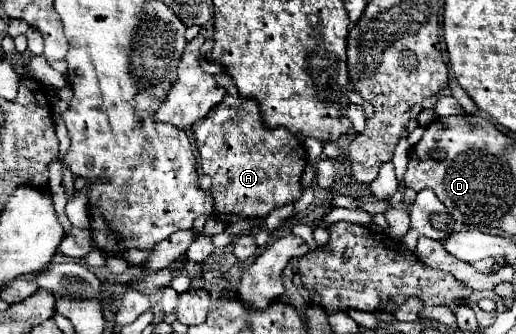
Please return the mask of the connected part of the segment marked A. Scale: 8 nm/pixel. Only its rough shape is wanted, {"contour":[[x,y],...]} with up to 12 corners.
{"contour":[[238,95],[192,125],[218,215],[302,195],[304,145]]}

